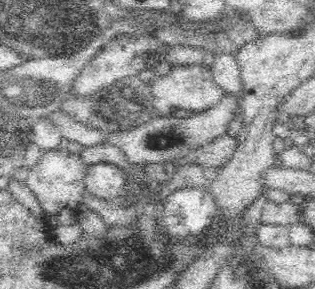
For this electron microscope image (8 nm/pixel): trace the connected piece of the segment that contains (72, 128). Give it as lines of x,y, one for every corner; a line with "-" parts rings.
54,112
48,115
62,132
63,139
80,144
83,148
106,145
111,140
111,134
106,130
90,128
80,122
72,120
63,112

